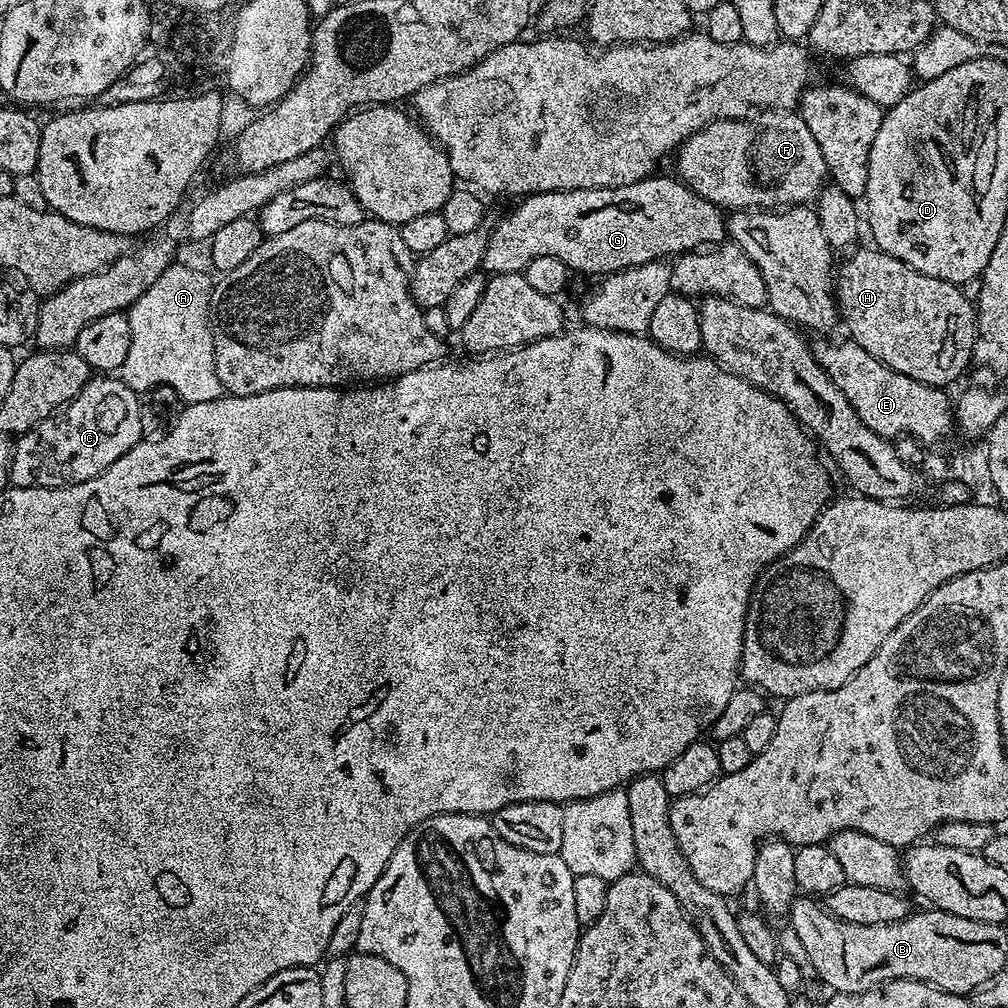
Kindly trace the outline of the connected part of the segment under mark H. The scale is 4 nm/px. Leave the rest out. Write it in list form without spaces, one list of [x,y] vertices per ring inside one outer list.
[[[875,247],[860,248],[844,265],[839,265],[838,275],[834,280],[834,299],[838,305],[838,316],[848,327],[847,335],[855,344],[862,346],[862,350],[866,350],[866,354],[870,354],[874,358],[878,358],[878,362],[882,362],[886,366],[890,366],[890,370],[894,370],[898,374],[906,374],[906,378],[912,378],[922,384],[929,384],[931,388],[944,388],[948,386],[951,380],[956,380],[964,372],[964,367],[969,367],[972,358],[972,347],[976,341],[976,310],[971,299],[964,297],[965,289],[959,284],[951,284],[945,280],[938,278],[930,278],[923,276],[922,273],[903,264],[901,260],[895,260],[893,256],[887,256],[885,252],[877,250]]]

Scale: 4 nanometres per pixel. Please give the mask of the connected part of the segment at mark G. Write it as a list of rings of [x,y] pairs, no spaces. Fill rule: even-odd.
[[[653,174],[644,180],[634,182],[630,186],[618,186],[617,188],[579,188],[573,192],[533,192],[531,196],[523,197],[520,204],[513,210],[509,216],[504,216],[496,224],[496,229],[489,231],[488,245],[485,246],[482,268],[485,273],[501,276],[511,272],[523,273],[525,266],[534,262],[534,258],[558,258],[573,273],[576,272],[602,272],[609,274],[624,271],[630,267],[642,266],[643,263],[649,263],[651,260],[663,261],[665,258],[675,258],[685,252],[703,249],[705,246],[715,245],[723,241],[726,236],[726,220],[719,207],[713,206],[709,201],[704,200],[696,192],[692,191],[687,185],[679,179],[670,180],[661,174]]]

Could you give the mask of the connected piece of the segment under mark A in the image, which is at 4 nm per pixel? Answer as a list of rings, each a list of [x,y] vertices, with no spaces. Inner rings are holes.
[[[173,262],[146,291],[136,299],[126,315],[130,322],[130,350],[122,362],[118,376],[124,385],[137,394],[143,394],[150,388],[165,384],[173,388],[185,405],[198,402],[210,402],[224,392],[222,382],[214,366],[212,349],[212,325],[210,323],[210,305],[212,303],[213,277],[208,277],[200,268],[191,268],[188,264]]]

